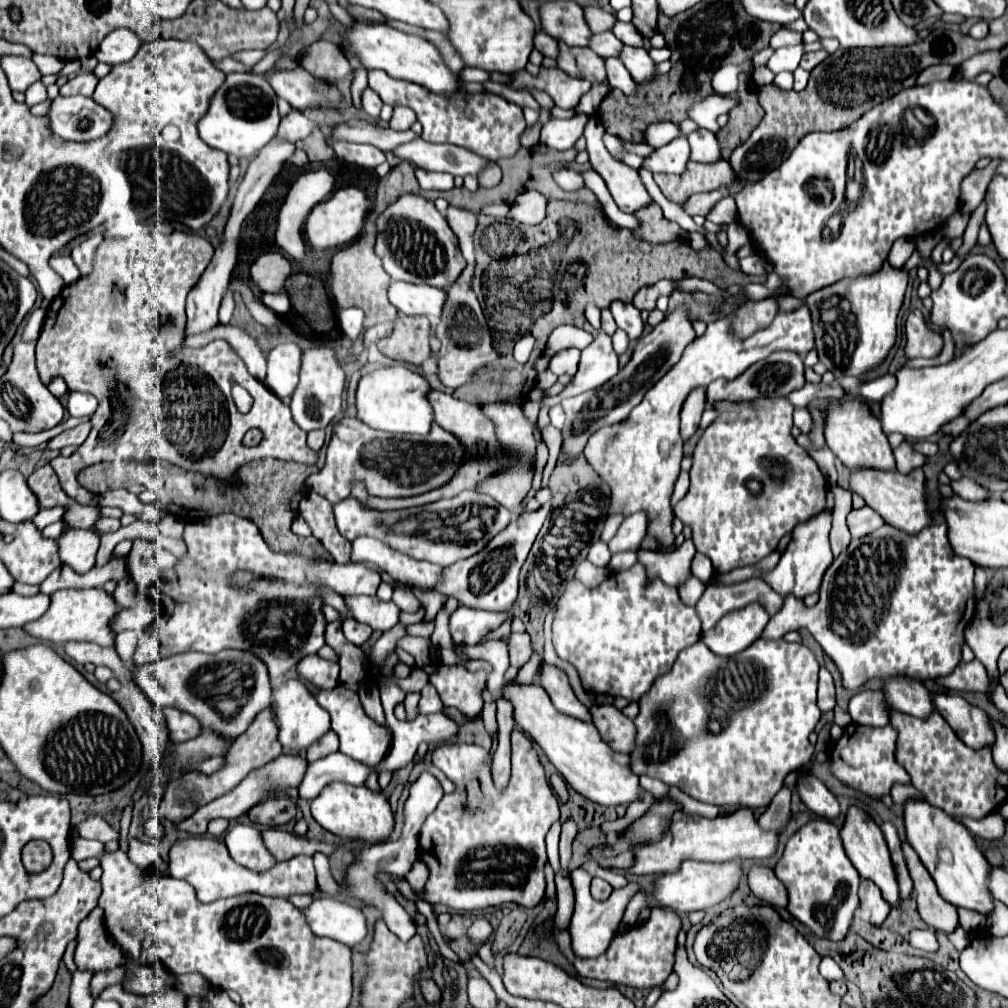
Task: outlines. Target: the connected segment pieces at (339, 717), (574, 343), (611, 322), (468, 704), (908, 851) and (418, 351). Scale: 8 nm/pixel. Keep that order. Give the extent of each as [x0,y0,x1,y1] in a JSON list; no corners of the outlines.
[[316,686,390,768],[546,326,594,356],[601,309,616,336],[430,666,486,718],[902,842,958,934],[378,316,432,366]]

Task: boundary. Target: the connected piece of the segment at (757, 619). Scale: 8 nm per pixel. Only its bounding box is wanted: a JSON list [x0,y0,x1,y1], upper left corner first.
[702,604,770,656]

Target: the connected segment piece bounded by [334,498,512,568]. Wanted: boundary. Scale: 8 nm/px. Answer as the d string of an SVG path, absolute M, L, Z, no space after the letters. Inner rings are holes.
M346 498L346 500L342 500L342 502L338 502L334 506L336 526L338 526L340 534L346 540L352 542L354 538L366 534L366 536L372 536L372 538L378 538L378 540L390 544L392 548L396 548L400 552L406 552L408 556L412 556L416 560L426 560L426 562L438 564L442 568L452 566L458 560L470 558L470 556L478 554L478 550L484 550L486 542L490 542L490 538L494 538L494 534L502 532L512 520L510 512L506 508L502 508L502 506L498 506L494 522L488 526L488 532L480 540L474 540L474 542L466 544L464 534L454 532L456 528L454 526L446 526L446 522L444 522L444 518L448 518L452 514L454 514L452 500L438 500L438 502L432 502L432 504L426 504L426 506L418 506L418 508L410 508L410 510L396 510L396 512L364 510L358 504L356 498Z

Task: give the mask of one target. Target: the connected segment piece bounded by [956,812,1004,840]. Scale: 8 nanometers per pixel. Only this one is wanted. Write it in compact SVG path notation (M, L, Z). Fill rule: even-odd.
M994 812L982 820L972 820L972 818L956 818L956 820L962 822L972 834L986 838L986 840L996 840L1004 834L1004 818Z

